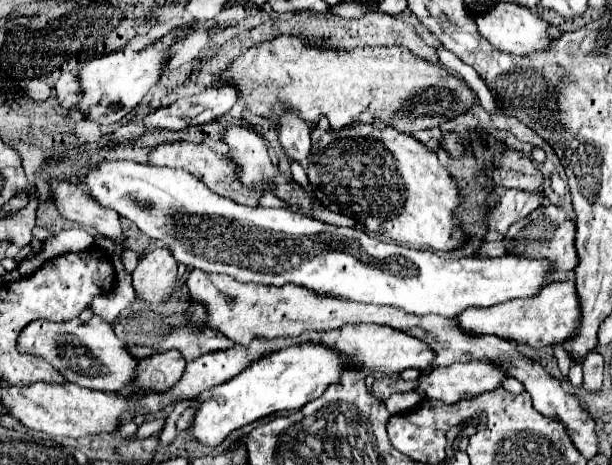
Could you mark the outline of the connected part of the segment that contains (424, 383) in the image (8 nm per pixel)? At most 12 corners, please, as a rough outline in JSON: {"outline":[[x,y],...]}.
{"outline":[[497,361],[435,367],[417,393],[457,403],[495,391],[509,375]]}

